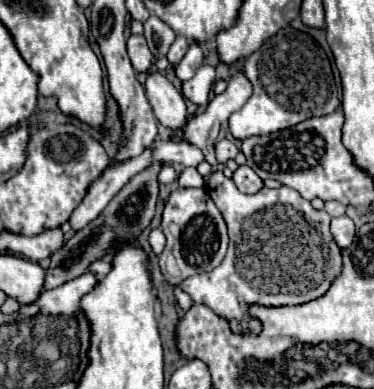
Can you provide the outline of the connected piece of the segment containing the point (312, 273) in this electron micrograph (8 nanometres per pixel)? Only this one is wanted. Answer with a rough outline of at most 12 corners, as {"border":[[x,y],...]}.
{"border":[[291,187],[207,191],[219,267],[181,289],[259,335],[251,305],[315,301],[341,273],[327,211]]}

